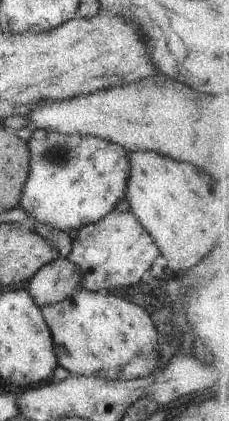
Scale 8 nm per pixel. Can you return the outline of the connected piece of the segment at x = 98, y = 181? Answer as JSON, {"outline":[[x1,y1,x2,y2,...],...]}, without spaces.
{"outline":[[32,129,27,144,30,171,19,208,35,221,69,234,84,224,100,221,124,199,130,161,122,146,92,135,66,135,44,129]]}

